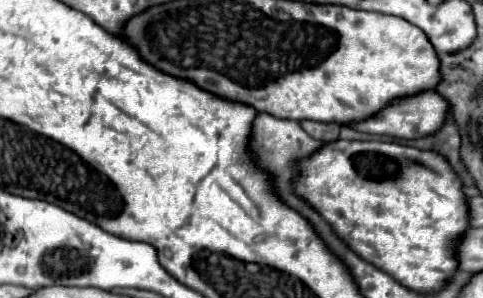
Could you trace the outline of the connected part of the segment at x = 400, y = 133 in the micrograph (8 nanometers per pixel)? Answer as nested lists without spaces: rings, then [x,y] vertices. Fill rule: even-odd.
[[[421,92],[411,98],[395,100],[393,104],[389,104],[385,110],[381,110],[373,118],[351,124],[351,128],[359,130],[359,132],[369,132],[369,134],[387,134],[387,136],[395,136],[395,138],[413,140],[413,138],[423,138],[423,136],[431,136],[431,134],[439,132],[445,126],[447,112],[449,112],[449,106],[447,106],[447,102],[443,102],[443,98],[439,98],[439,94]]]

